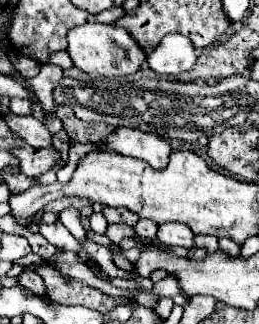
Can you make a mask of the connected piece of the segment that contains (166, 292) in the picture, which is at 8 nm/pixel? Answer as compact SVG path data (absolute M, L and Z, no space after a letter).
M169 275L161 281L157 281L155 289L151 293L159 295L159 297L175 297L175 295L187 297L187 293L181 293L181 285L177 285L177 277L169 277Z

